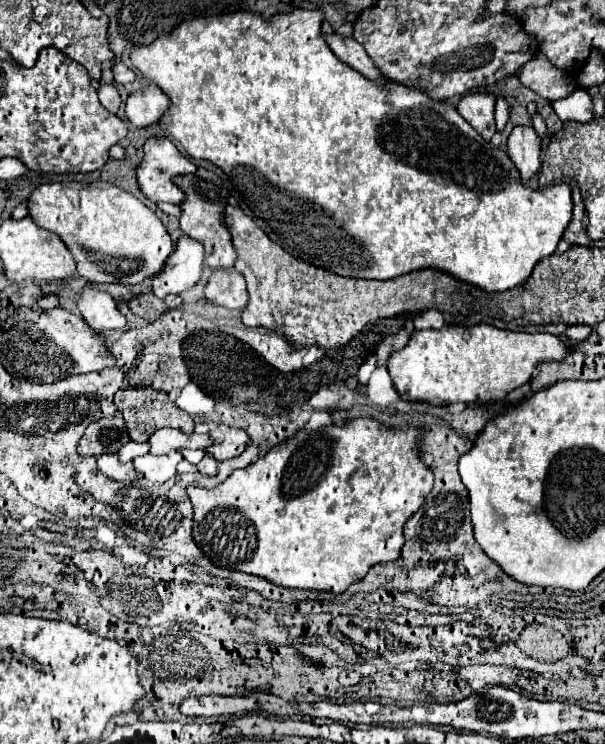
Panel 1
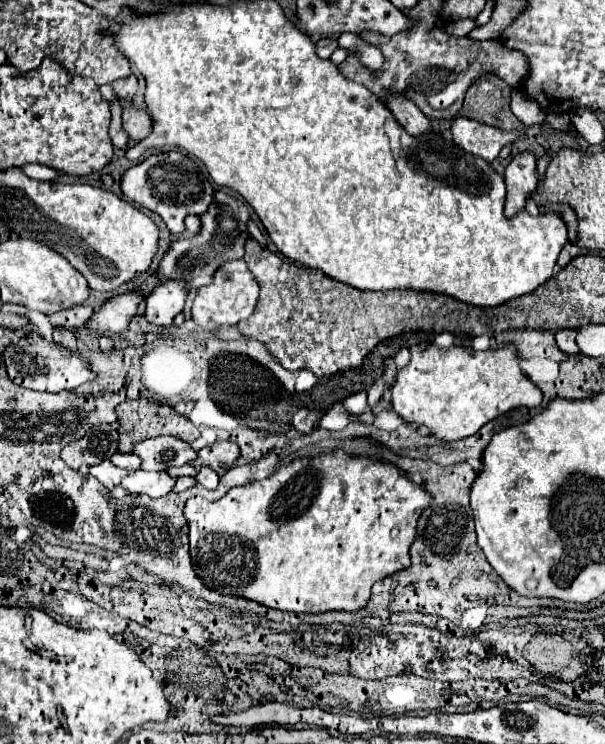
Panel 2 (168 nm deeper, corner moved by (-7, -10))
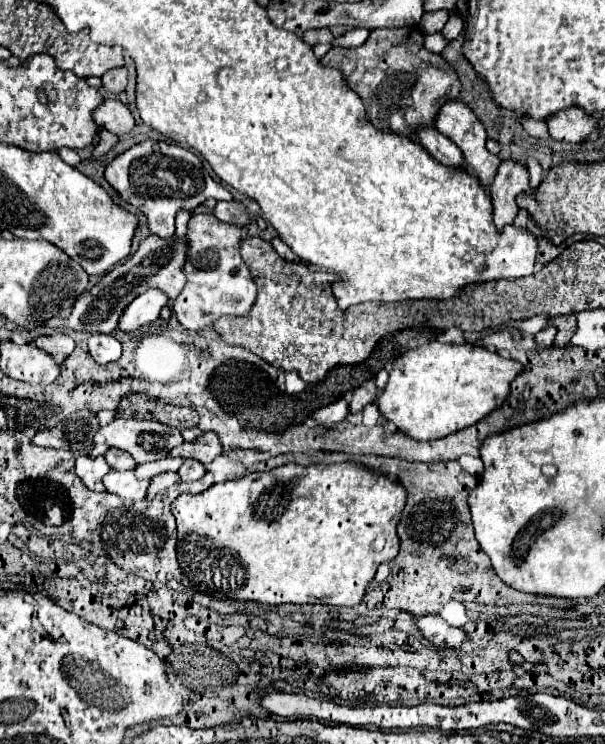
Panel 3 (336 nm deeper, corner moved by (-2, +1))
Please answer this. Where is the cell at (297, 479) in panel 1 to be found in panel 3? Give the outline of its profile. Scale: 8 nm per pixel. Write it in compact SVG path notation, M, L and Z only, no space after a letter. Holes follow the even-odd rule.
M341 462L341 464L313 464L307 466L303 476L291 478L291 464L279 466L269 472L247 474L237 480L227 480L213 484L205 492L199 494L181 494L173 504L171 512L177 520L177 560L187 578L195 584L195 588L203 594L209 594L219 600L255 600L263 604L331 604L331 606L357 606L365 594L367 584L375 576L375 568L381 562L389 562L399 554L399 536L397 536L397 520L401 520L401 508L405 508L405 488L387 476L379 476L371 468L357 462Z

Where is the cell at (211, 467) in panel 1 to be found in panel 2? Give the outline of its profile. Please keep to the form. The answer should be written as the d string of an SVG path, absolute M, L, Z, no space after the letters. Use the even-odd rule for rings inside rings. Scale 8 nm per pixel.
M198 467L198 473L196 473L194 479L206 489L216 489L218 487L218 475L210 467Z

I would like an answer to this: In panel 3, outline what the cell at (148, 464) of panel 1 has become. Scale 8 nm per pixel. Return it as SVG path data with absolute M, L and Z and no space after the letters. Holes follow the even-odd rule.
M111 470L105 480L103 480L107 492L113 492L121 498L131 498L131 500L141 500L145 498L145 492L149 488L149 480L141 480L135 476L135 470L125 470L117 472Z

